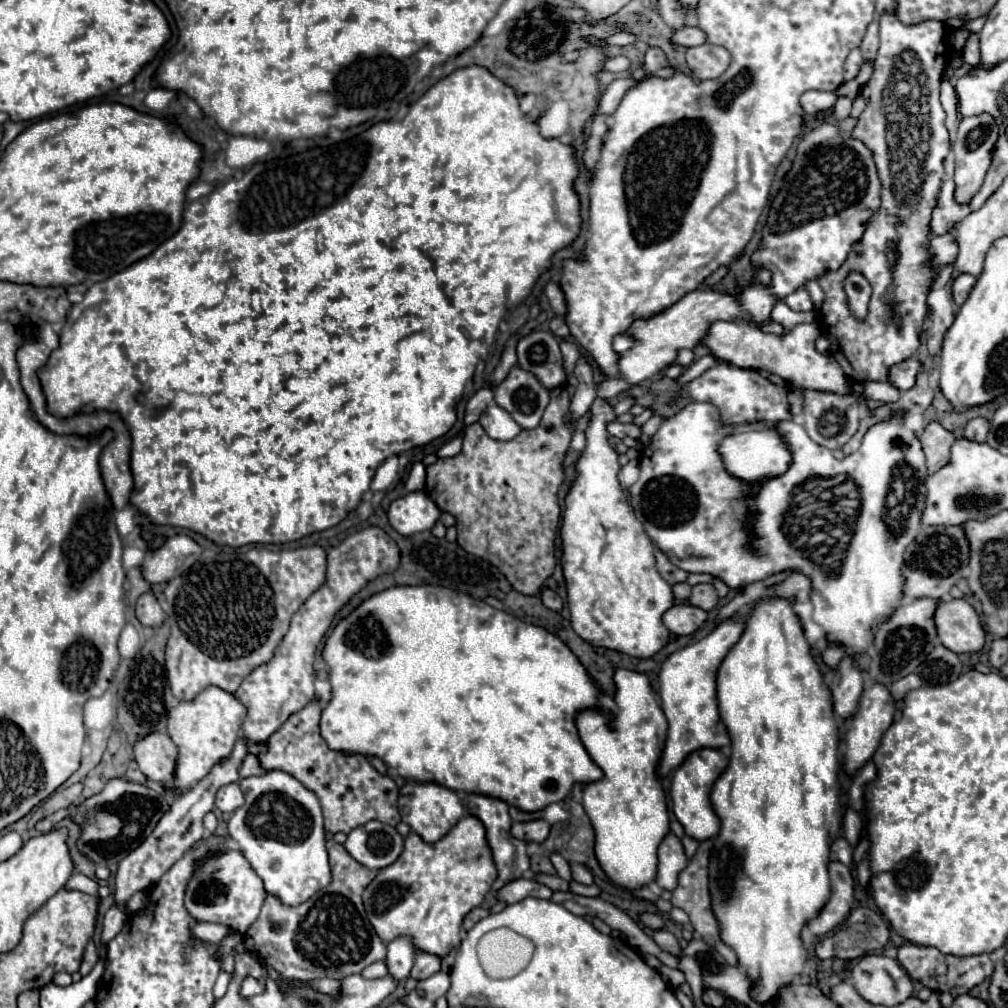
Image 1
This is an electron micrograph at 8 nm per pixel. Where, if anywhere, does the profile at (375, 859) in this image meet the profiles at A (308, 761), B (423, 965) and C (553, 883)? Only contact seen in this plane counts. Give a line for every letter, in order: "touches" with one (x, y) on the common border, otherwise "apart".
A: touches (371, 820)
B: apart
C: apart

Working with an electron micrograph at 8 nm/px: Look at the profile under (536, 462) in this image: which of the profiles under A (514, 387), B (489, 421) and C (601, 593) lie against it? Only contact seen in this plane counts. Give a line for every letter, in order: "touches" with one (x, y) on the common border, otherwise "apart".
A: touches (541, 416)
B: touches (495, 438)
C: touches (560, 521)

